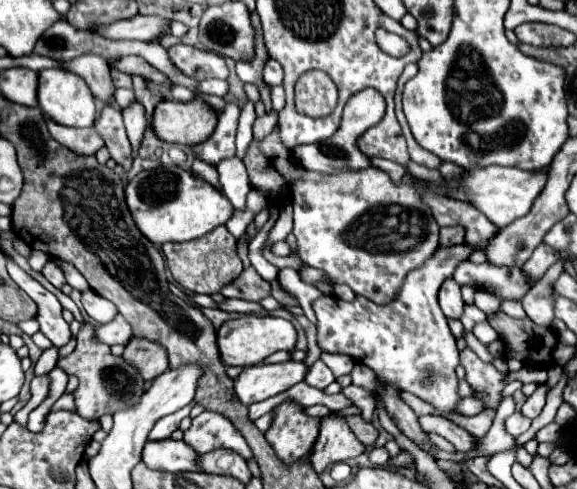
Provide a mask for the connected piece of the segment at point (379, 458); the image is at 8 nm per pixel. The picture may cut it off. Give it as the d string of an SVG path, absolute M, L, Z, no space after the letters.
M374 446L370 452L368 452L368 460L370 460L370 466L386 466L390 454L386 452L386 448L378 448Z

